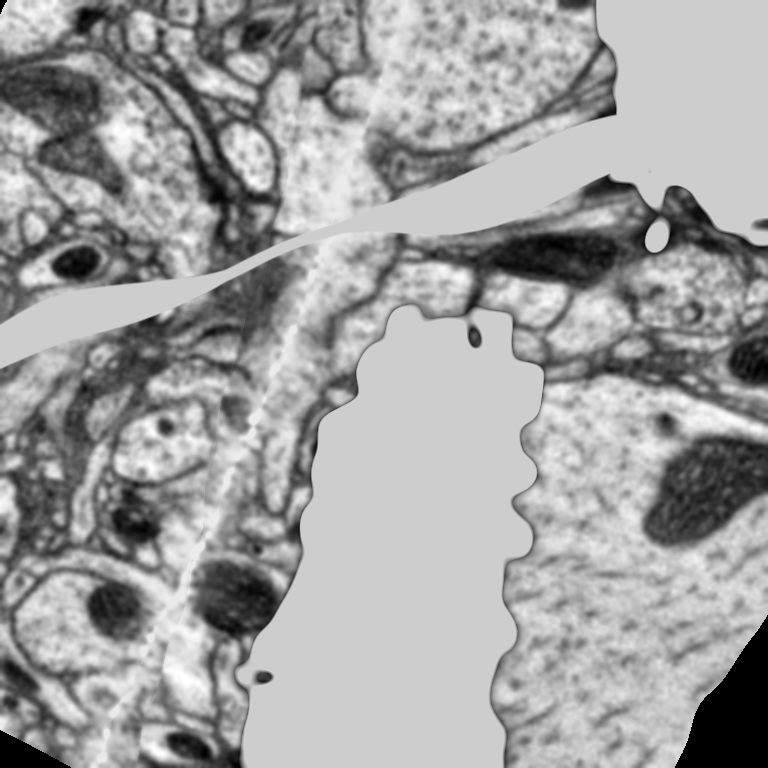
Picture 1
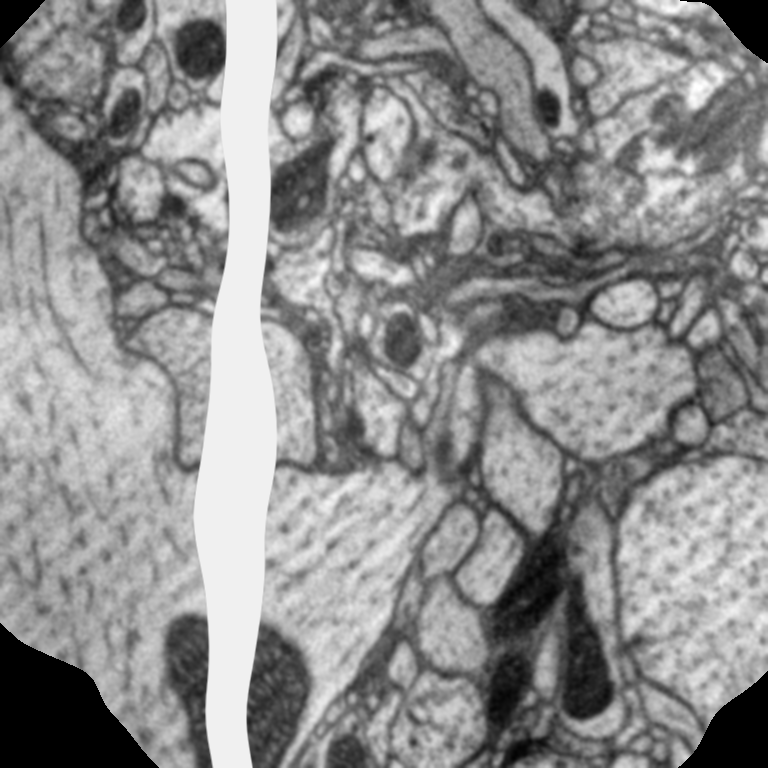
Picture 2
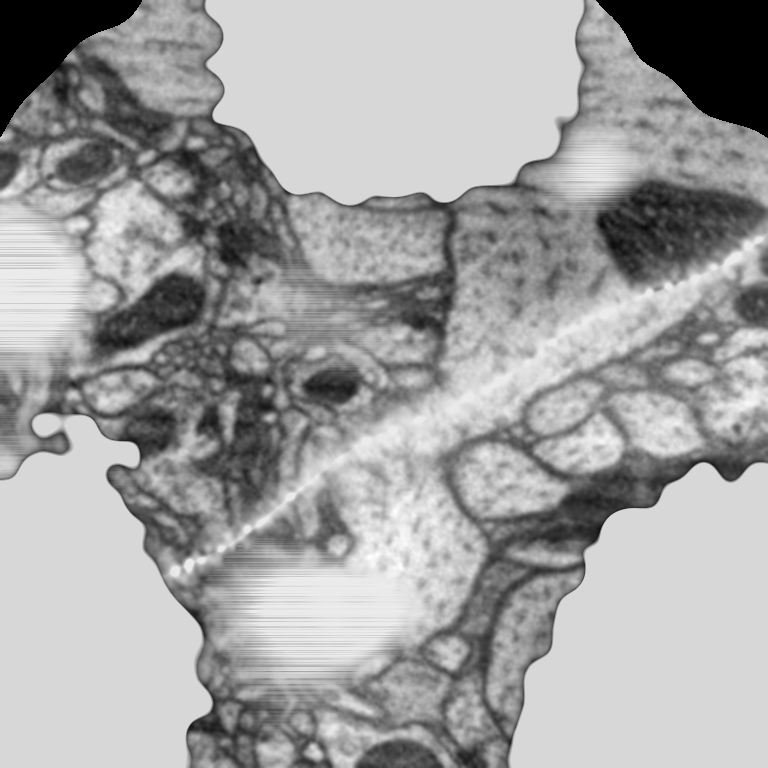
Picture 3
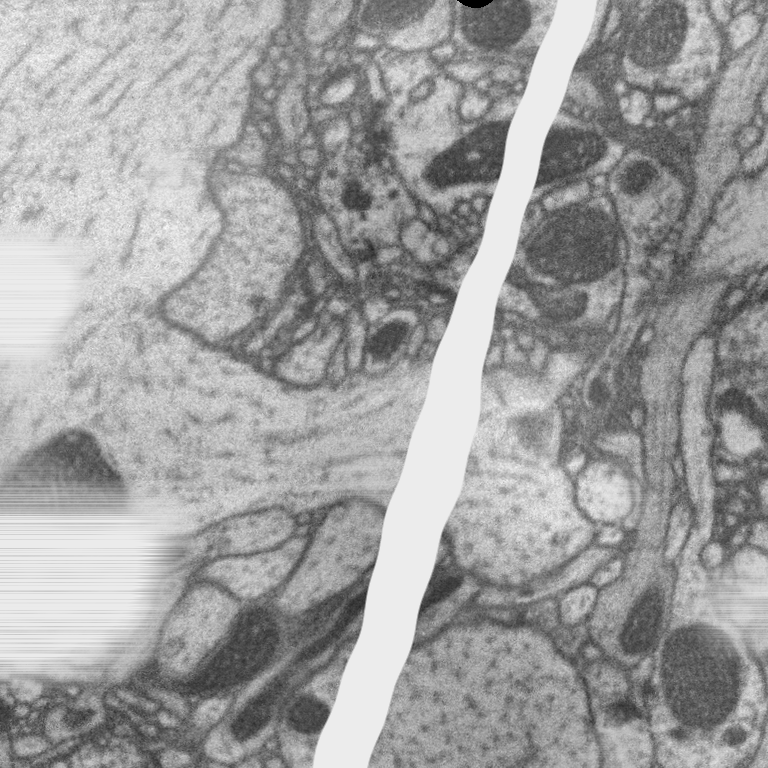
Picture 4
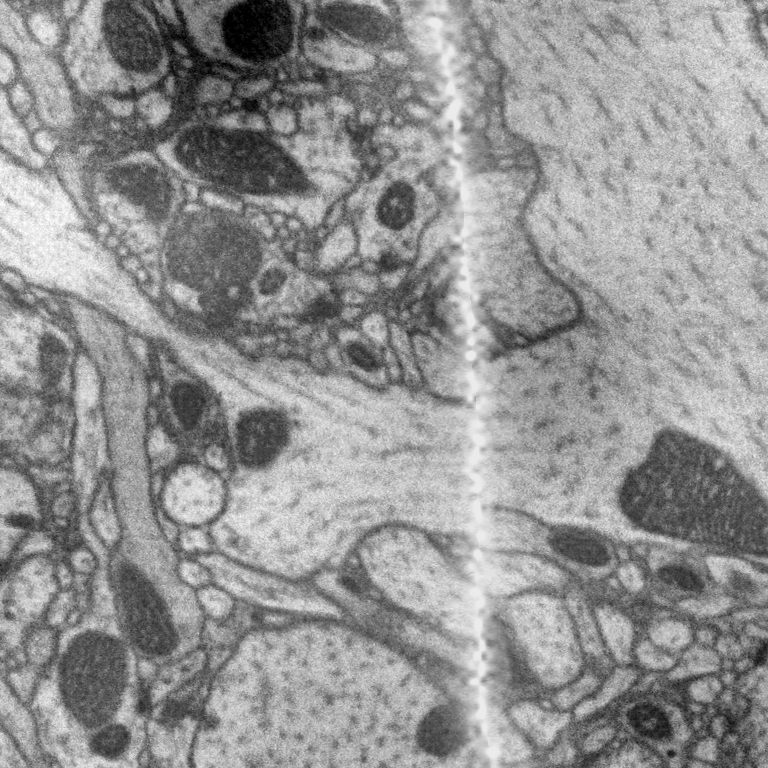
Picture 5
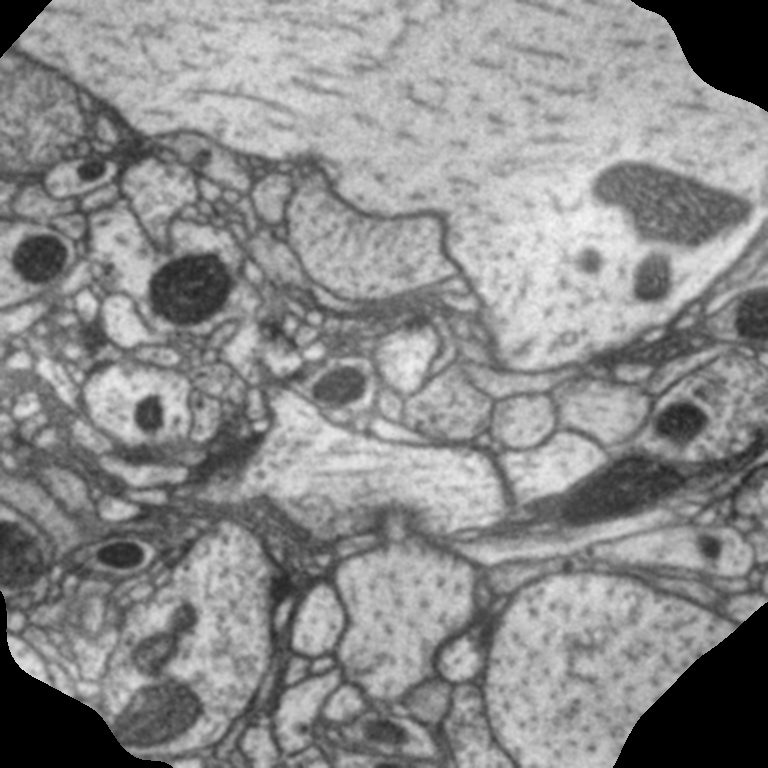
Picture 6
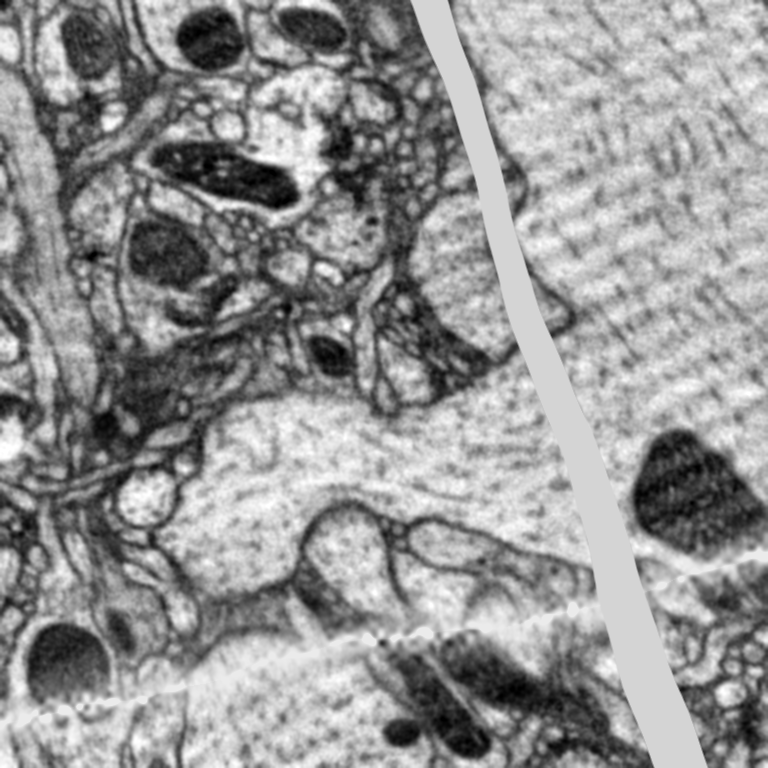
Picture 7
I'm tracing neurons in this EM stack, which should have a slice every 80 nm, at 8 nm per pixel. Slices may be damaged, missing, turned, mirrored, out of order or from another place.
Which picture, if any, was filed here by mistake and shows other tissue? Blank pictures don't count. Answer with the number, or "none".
none

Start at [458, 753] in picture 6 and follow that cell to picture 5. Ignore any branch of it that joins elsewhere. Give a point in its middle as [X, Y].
[169, 746]

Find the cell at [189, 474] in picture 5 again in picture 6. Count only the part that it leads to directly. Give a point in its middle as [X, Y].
[320, 621]

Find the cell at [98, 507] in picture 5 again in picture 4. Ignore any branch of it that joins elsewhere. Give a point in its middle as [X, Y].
[679, 519]

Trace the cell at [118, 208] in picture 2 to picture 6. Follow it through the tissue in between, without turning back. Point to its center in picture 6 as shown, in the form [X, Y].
[158, 191]

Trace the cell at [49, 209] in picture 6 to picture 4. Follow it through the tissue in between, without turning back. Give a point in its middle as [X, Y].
[431, 27]

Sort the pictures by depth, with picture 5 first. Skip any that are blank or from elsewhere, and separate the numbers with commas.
5, 4, 7, 3, 2, 1, 6

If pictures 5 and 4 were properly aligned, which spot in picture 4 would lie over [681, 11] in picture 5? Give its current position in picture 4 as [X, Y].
[56, 13]

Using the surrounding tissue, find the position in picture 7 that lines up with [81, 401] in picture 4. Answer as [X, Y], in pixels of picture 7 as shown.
[660, 408]

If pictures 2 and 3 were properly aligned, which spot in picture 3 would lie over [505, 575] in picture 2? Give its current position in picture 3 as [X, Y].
[591, 468]

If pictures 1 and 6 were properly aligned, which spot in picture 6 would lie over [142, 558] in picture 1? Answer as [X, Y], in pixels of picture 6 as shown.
[79, 299]

